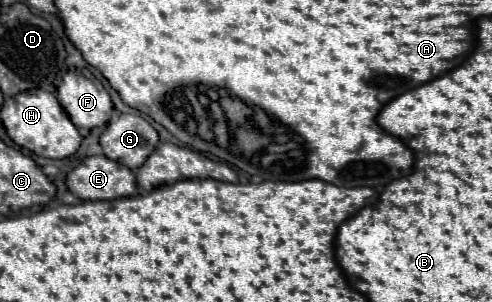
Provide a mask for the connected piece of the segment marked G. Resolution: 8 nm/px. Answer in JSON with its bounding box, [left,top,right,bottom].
[100,115,158,171]

